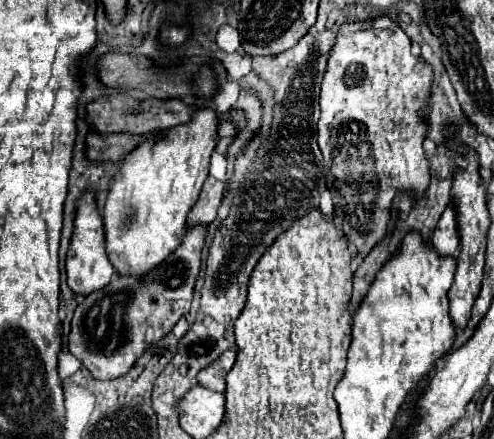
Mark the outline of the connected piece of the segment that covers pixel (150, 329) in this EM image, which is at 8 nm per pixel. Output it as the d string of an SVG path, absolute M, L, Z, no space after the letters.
M206 225L190 227L182 247L146 279L146 287L138 287L134 279L114 277L110 287L88 295L72 317L72 329L68 335L70 353L92 373L94 379L114 379L126 375L136 359L154 343L158 343L190 309L194 285L200 273L200 253L208 235Z

